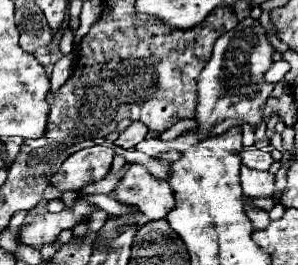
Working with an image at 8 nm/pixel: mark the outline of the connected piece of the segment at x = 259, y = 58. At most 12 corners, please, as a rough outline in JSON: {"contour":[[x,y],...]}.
{"contour":[[247,16],[217,38],[199,76],[199,136],[261,122],[273,46]]}

